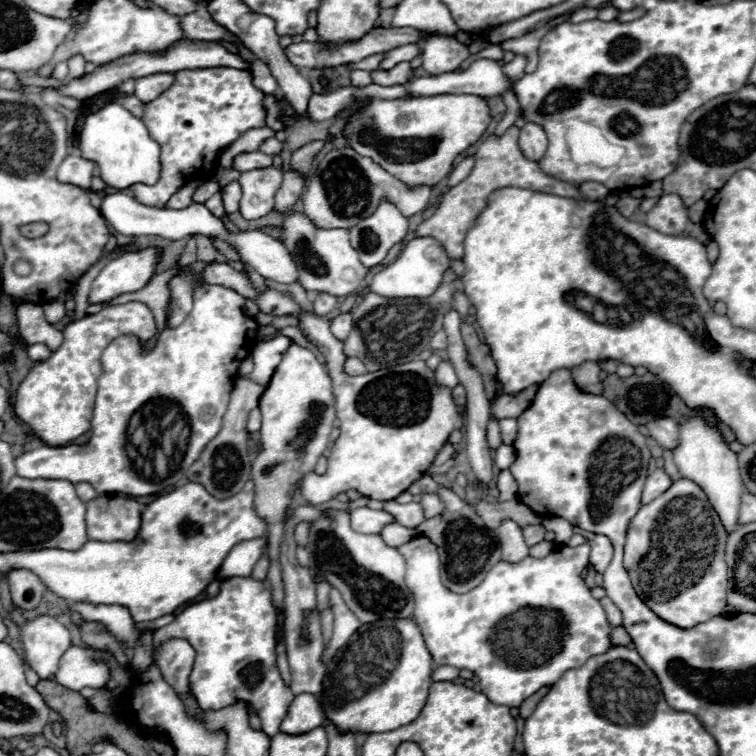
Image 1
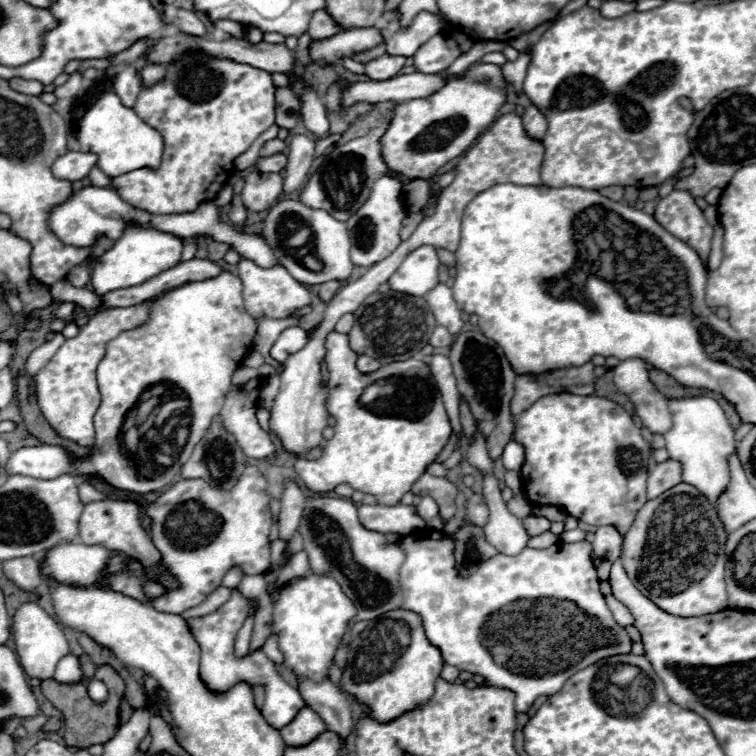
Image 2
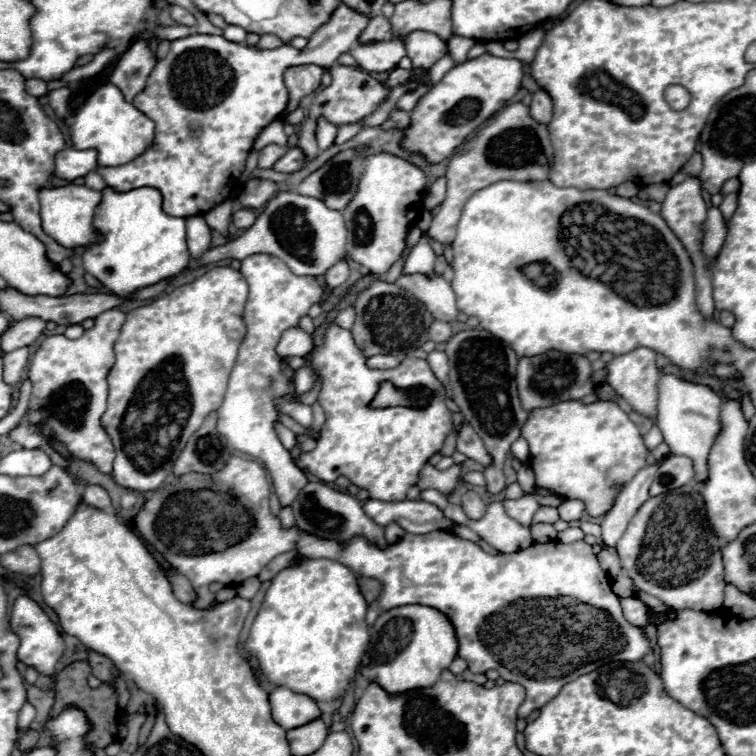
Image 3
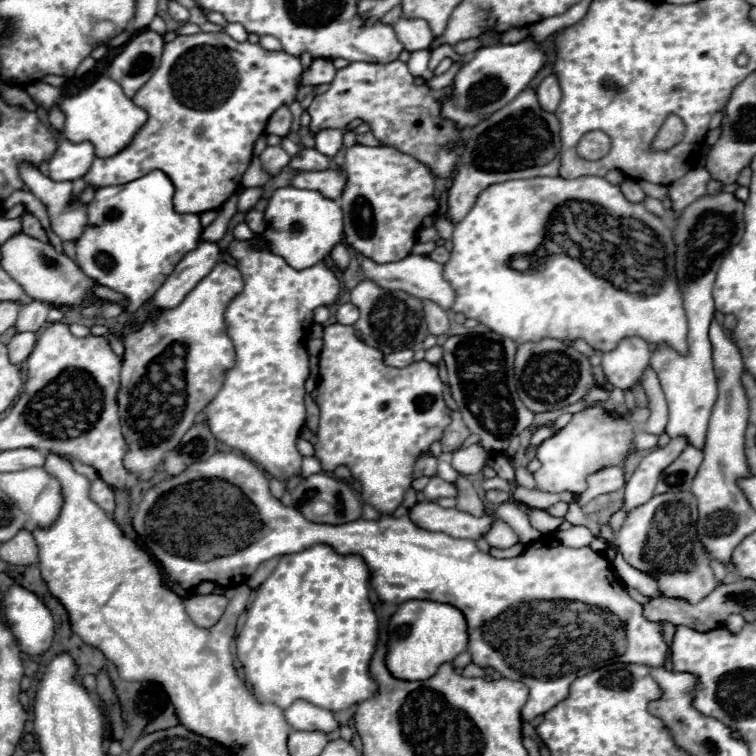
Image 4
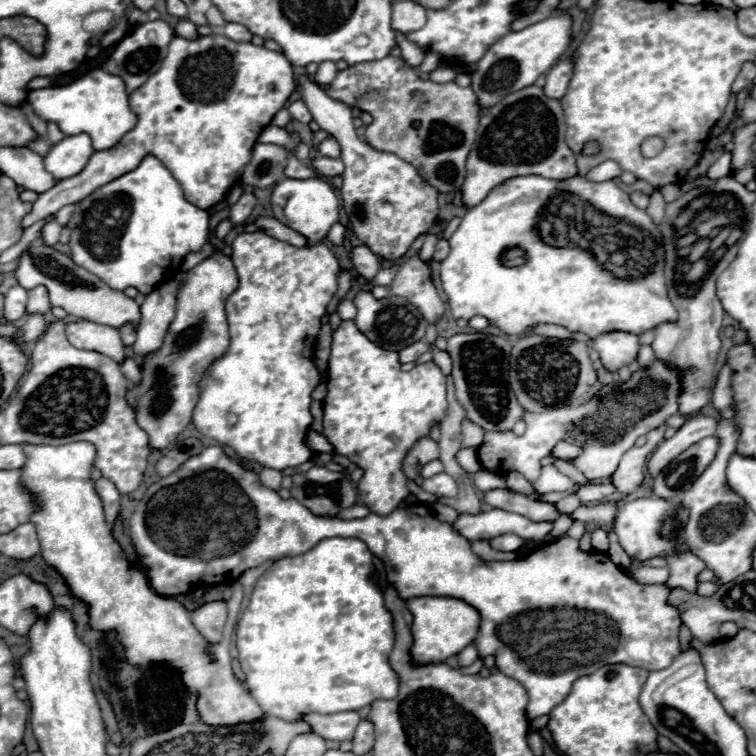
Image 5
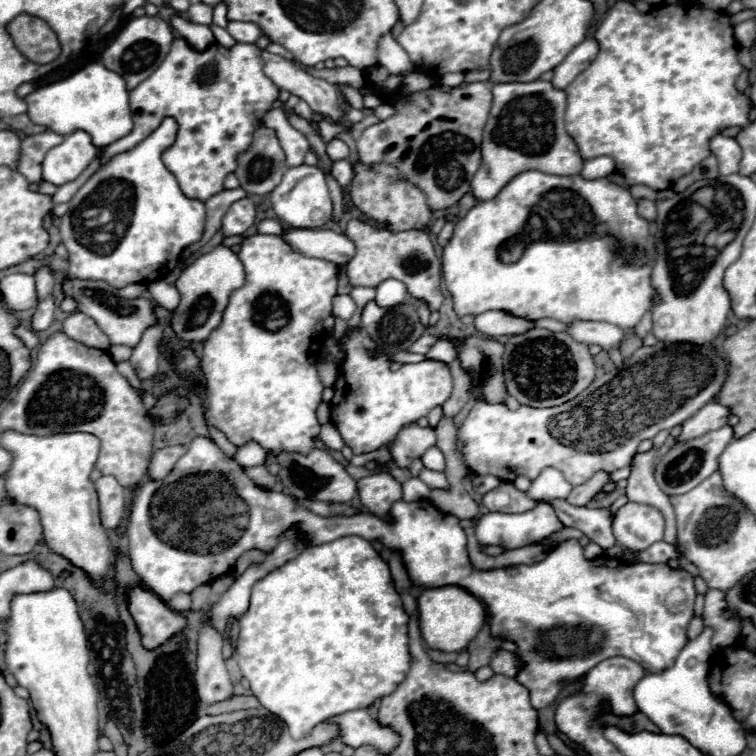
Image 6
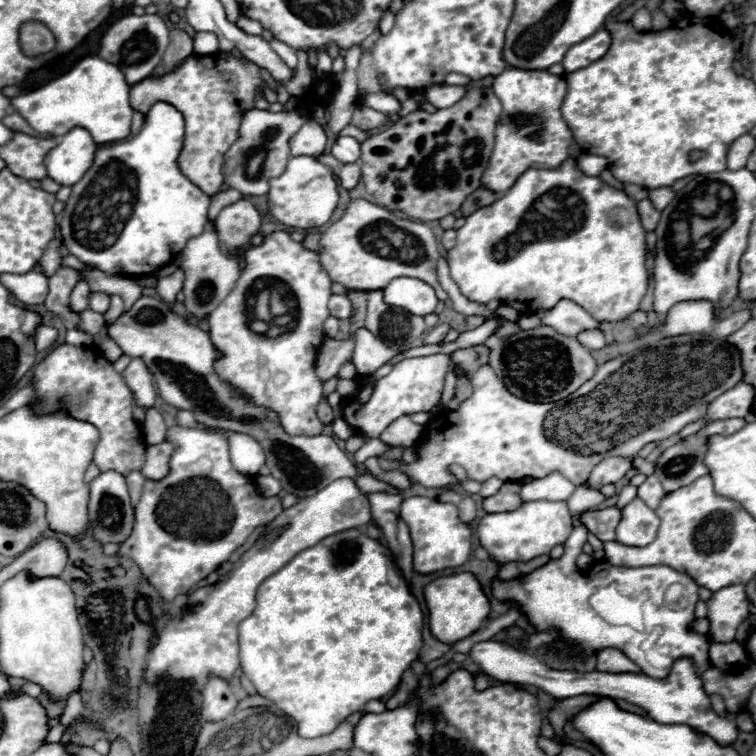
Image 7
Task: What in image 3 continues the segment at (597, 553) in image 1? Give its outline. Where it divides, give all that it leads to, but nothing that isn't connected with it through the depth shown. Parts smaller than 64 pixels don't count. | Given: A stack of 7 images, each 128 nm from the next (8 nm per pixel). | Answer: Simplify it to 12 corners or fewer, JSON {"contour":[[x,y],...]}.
{"contour":[[662,462],[646,464],[616,498],[602,522],[602,538],[616,546]]}

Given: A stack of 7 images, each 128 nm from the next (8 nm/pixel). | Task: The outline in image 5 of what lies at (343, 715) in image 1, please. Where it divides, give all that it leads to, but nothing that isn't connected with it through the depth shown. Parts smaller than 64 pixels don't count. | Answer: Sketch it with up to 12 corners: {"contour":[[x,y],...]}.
{"contour":[[450,596],[408,600],[414,664],[474,642],[480,612]]}

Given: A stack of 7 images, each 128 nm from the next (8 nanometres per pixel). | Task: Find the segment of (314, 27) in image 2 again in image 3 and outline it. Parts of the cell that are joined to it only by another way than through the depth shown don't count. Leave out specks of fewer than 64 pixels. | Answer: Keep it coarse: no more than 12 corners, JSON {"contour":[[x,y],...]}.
{"contour":[[342,4],[304,50],[174,40],[132,102],[154,124],[136,160],[170,216],[232,196],[284,70],[330,68],[370,16]]}

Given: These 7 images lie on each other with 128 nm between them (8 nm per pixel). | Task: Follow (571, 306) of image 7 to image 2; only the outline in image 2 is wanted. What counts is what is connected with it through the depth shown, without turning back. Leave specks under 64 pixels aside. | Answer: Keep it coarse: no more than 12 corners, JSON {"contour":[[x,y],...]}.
{"contour":[[622,360],[612,372],[642,424],[664,434],[672,418],[646,362]]}

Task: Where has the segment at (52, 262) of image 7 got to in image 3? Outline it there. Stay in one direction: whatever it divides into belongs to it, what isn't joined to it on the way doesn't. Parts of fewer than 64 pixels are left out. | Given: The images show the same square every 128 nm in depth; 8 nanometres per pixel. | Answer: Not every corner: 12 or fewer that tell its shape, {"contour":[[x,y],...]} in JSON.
{"contour":[[28,316],[2,334],[2,352],[30,346],[46,322]]}

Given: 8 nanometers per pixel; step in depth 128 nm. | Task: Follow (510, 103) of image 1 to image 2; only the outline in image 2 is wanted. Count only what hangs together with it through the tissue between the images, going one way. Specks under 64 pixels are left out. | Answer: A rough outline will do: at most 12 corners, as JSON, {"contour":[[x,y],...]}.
{"contour":[[520,52],[514,62],[502,66],[504,76],[516,90],[522,82],[530,64],[530,52]]}

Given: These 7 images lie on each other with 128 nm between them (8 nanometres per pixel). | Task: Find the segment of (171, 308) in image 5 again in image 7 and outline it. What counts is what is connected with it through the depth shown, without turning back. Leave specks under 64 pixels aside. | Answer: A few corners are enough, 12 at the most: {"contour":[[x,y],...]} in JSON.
{"contour":[[140,358],[122,372],[138,406],[154,406],[152,374]]}

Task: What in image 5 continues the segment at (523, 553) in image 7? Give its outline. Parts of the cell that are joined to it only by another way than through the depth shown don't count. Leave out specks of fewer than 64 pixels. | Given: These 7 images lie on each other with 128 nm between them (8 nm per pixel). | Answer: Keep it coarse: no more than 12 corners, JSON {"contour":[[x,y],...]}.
{"contour":[[488,510],[462,514],[454,530],[470,542],[502,534],[544,538],[552,522]]}

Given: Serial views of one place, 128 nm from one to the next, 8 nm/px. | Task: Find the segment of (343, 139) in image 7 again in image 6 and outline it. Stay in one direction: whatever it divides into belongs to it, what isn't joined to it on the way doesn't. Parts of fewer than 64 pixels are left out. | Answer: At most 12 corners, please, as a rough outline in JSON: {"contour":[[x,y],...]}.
{"contour":[[334,138],[326,144],[332,160],[350,156],[348,144]]}

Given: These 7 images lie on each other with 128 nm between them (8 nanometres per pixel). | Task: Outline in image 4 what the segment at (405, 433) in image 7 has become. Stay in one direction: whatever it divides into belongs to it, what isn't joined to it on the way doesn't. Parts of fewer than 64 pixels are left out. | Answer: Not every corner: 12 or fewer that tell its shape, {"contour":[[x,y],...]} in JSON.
{"contour":[[420,454],[414,464],[414,476],[434,476],[436,458]]}

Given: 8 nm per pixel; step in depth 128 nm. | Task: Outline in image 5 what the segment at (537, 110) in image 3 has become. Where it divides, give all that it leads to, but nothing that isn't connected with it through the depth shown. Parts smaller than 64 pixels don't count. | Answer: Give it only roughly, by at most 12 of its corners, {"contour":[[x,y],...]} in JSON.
{"contour":[[572,56],[560,60],[546,76],[544,92],[562,98],[572,78]]}

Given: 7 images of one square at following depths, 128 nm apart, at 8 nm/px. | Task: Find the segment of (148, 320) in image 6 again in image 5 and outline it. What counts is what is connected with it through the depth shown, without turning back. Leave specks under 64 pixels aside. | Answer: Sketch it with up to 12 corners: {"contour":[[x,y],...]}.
{"contour":[[32,246],[16,278],[44,284],[76,318],[138,328],[140,306],[50,246]]}

